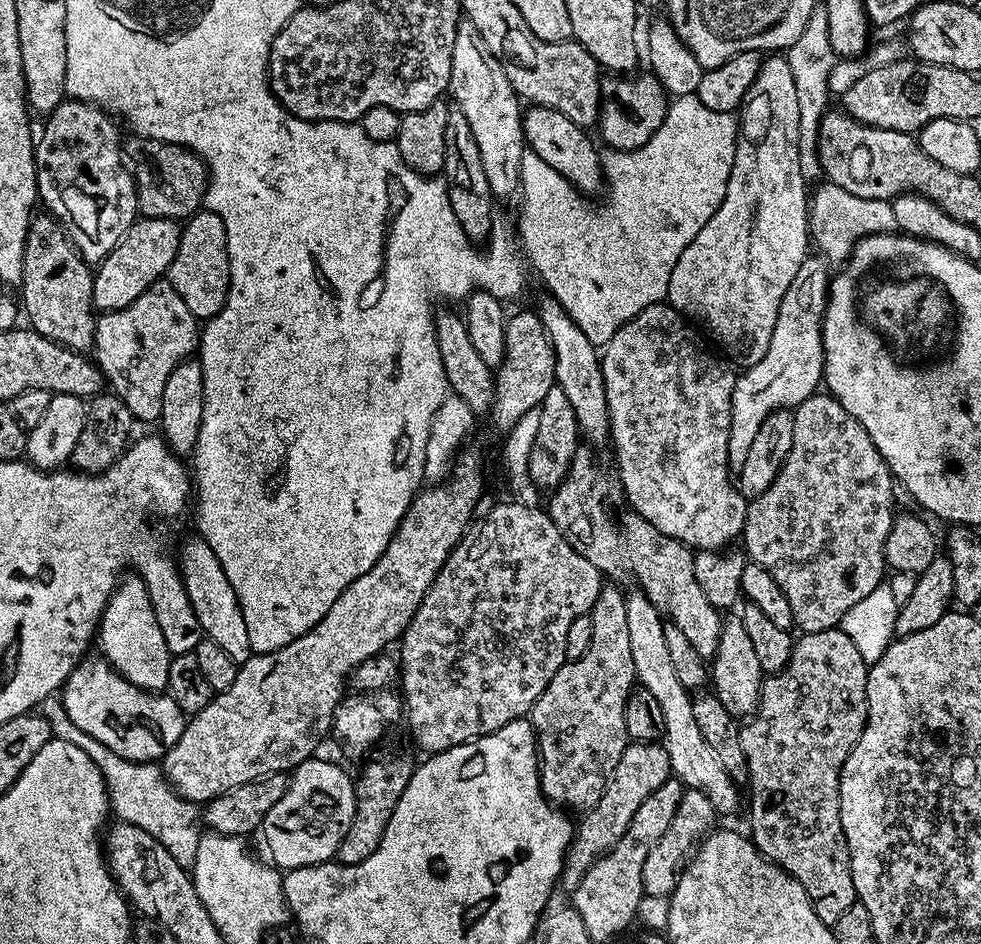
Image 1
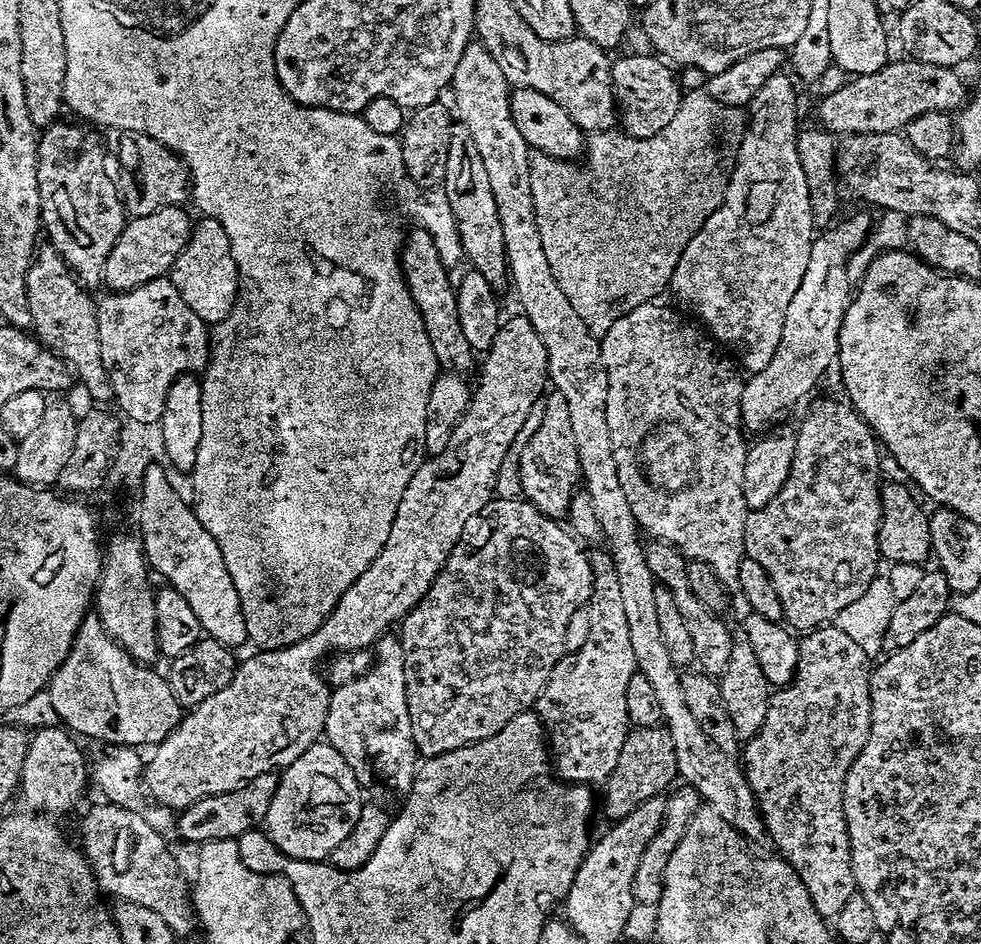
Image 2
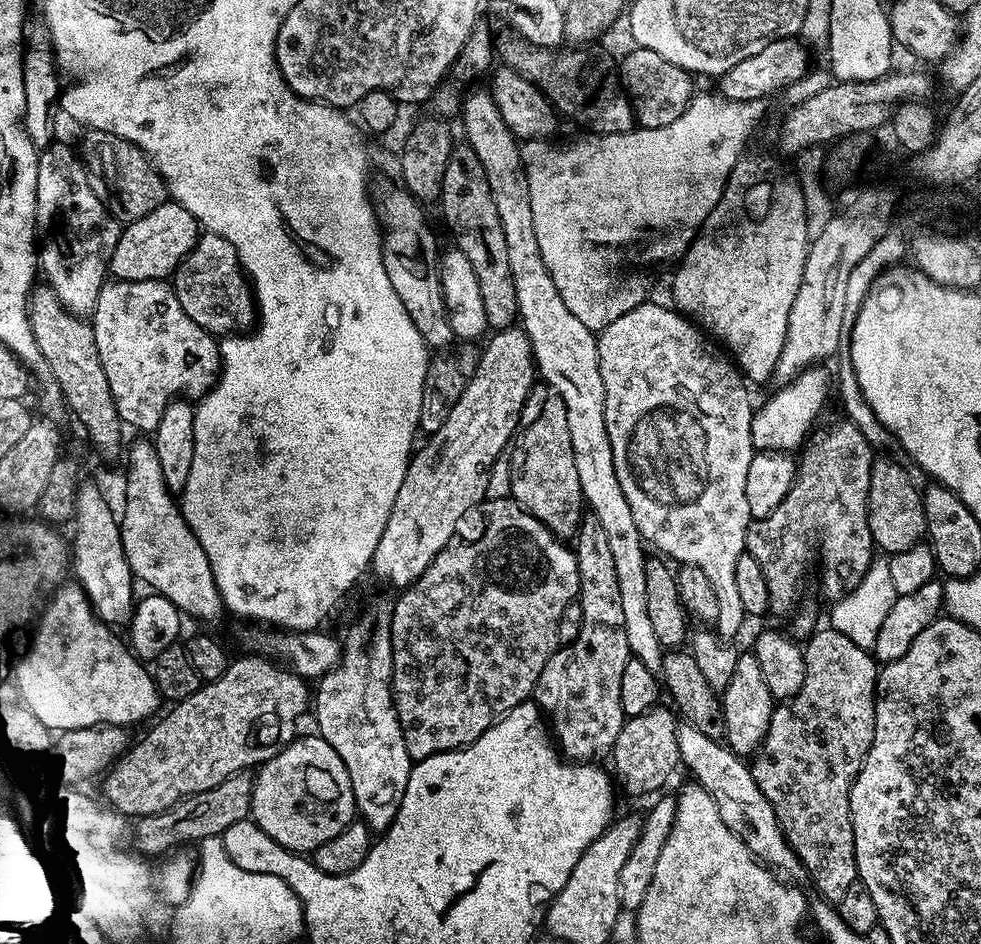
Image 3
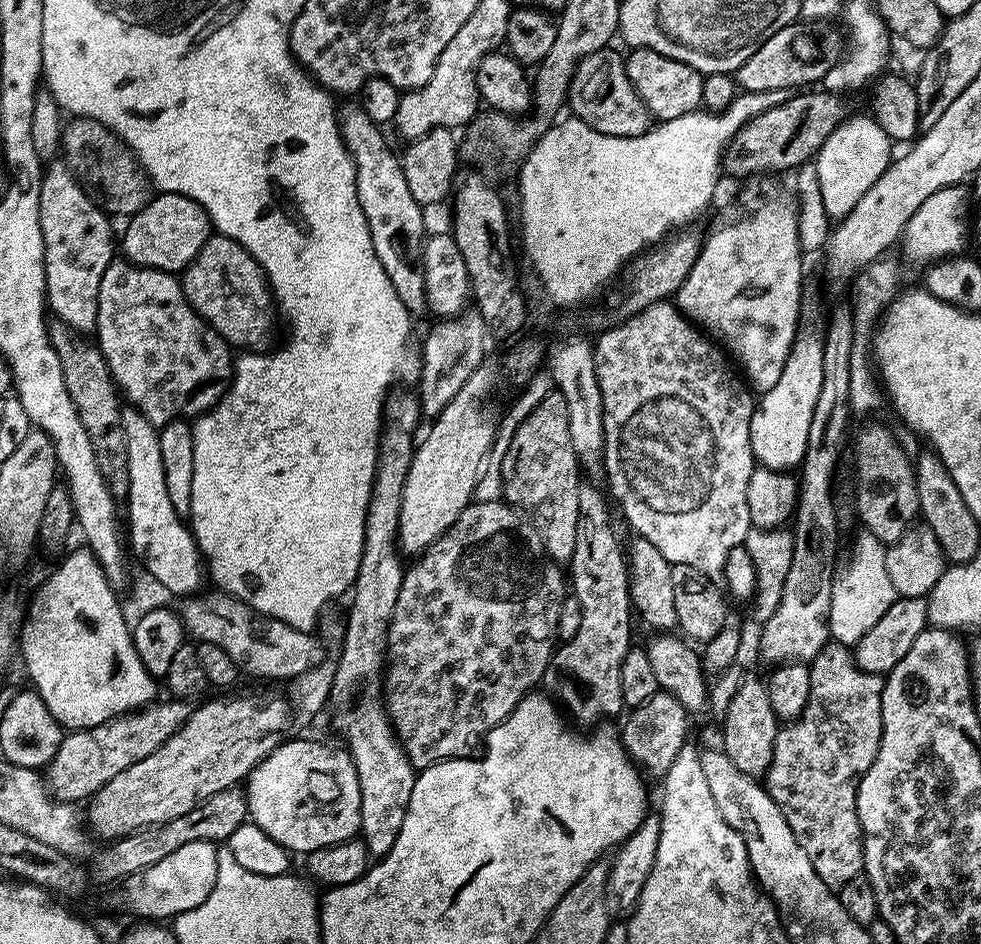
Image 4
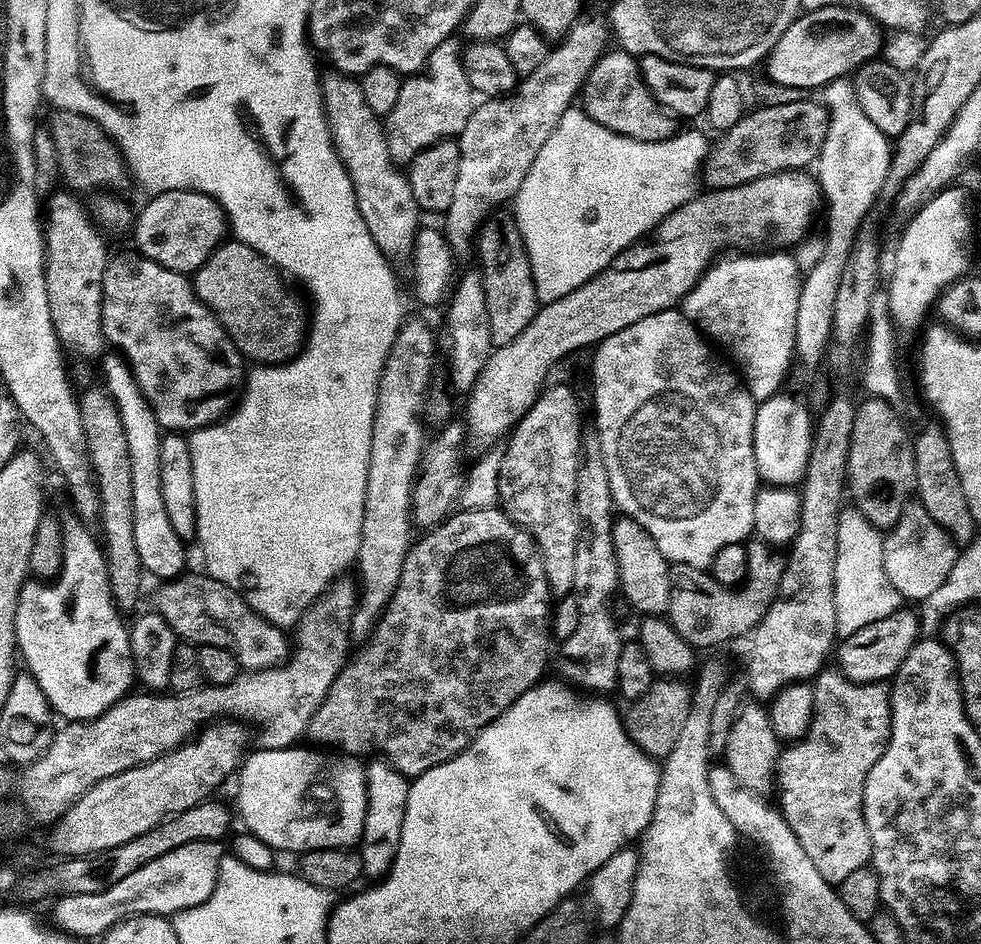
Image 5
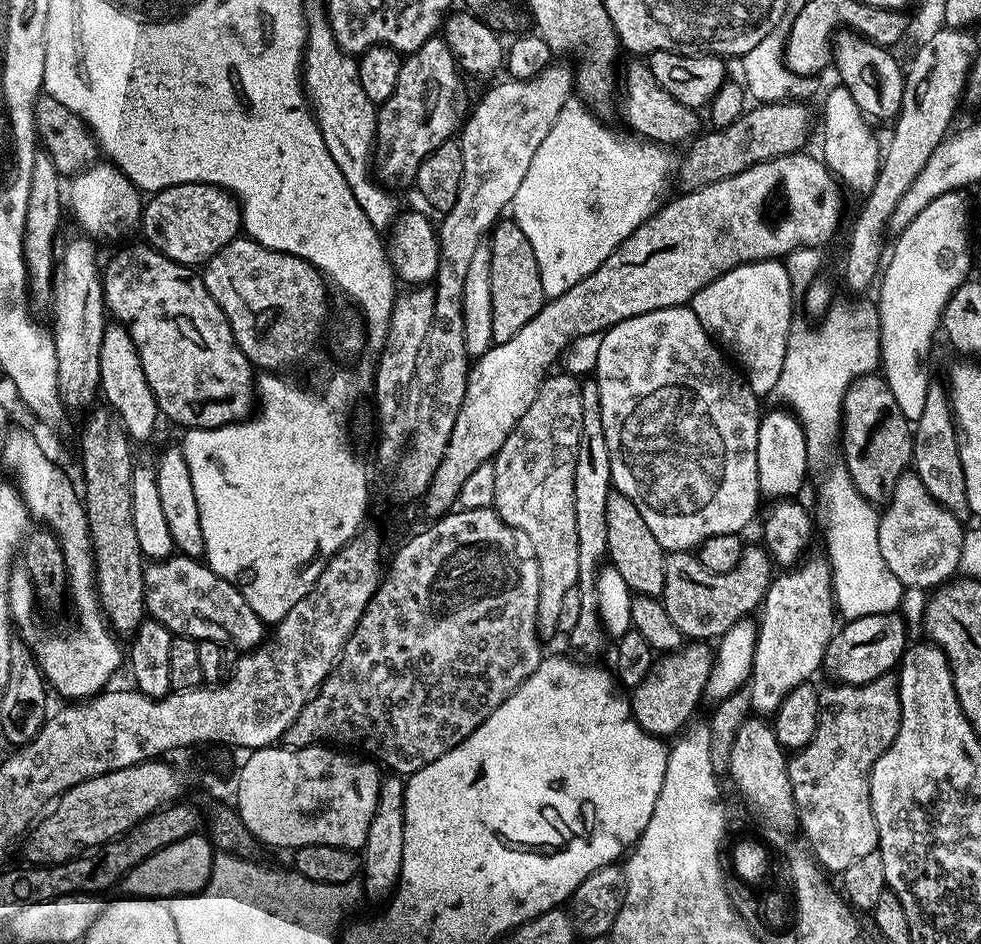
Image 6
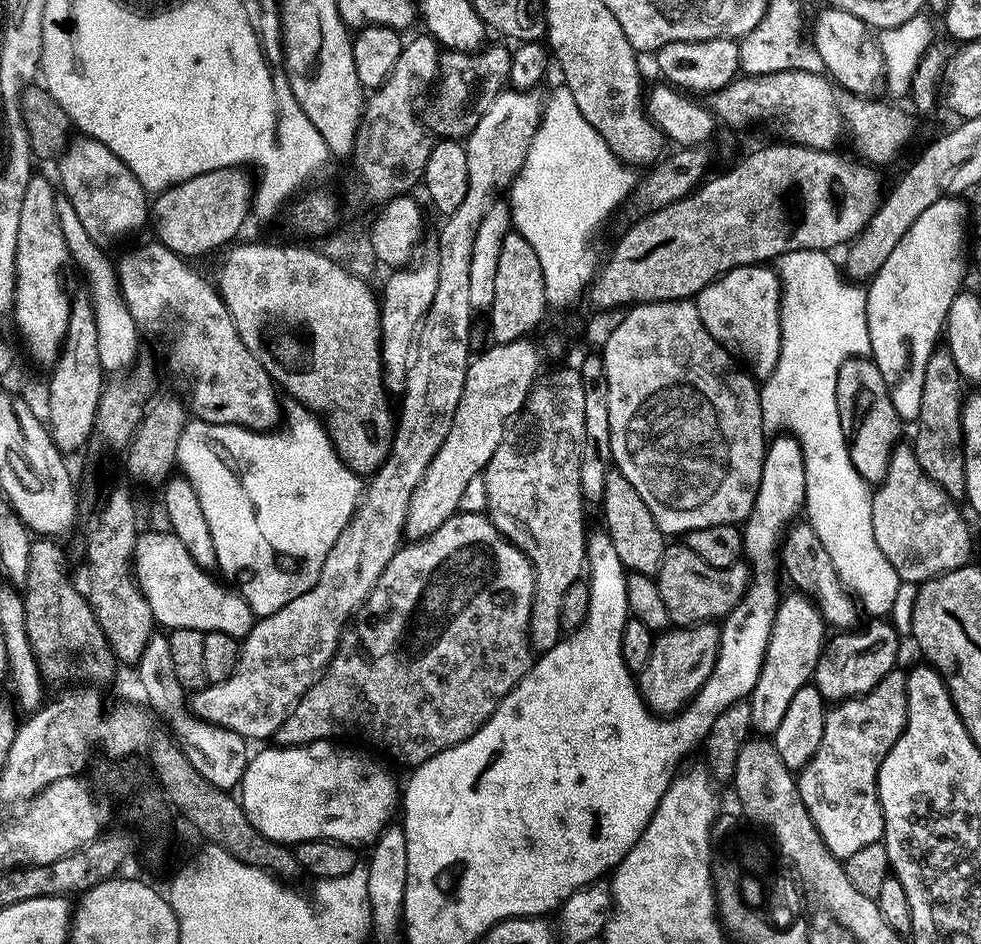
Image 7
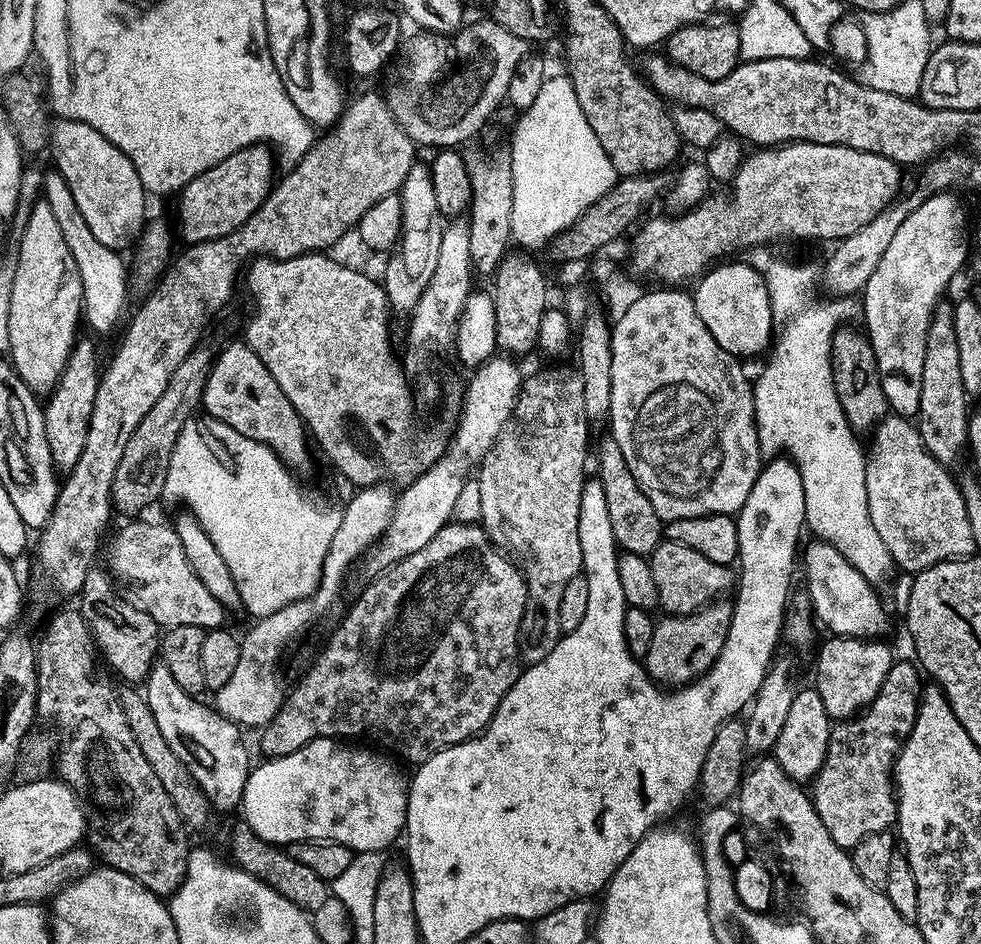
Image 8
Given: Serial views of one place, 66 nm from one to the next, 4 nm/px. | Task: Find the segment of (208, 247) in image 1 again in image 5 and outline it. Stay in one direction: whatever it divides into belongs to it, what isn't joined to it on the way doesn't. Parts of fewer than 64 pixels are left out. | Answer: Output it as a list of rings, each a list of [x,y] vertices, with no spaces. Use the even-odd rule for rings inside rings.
[[[235,238],[225,239],[194,273],[197,298],[220,319],[228,336],[249,361],[283,364],[301,351],[306,339],[306,308],[288,292],[281,273],[261,252]]]

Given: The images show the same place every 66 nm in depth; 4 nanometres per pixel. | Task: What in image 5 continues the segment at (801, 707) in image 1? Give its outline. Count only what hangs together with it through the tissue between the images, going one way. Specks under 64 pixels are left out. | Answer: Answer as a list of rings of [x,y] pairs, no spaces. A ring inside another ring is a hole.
[[[828,666],[816,673],[812,684],[814,714],[806,734],[793,740],[774,762],[776,788],[780,791],[778,807],[790,830],[802,842],[802,850],[818,866],[822,878],[839,886],[854,870],[865,867],[872,859],[872,835],[868,832],[862,798],[866,774],[882,758],[892,733],[892,693],[884,682],[856,684],[835,667]]]

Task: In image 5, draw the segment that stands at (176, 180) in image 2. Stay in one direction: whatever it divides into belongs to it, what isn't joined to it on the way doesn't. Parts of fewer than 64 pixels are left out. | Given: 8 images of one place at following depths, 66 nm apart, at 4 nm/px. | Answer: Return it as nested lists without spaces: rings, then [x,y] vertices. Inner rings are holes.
[[[65,108],[55,109],[53,116],[46,120],[50,134],[54,134],[54,146],[58,149],[58,172],[69,189],[77,193],[92,192],[95,188],[104,188],[109,184],[112,188],[120,188],[129,183],[130,173],[120,147],[110,139],[106,130],[98,126],[86,114],[78,114]]]

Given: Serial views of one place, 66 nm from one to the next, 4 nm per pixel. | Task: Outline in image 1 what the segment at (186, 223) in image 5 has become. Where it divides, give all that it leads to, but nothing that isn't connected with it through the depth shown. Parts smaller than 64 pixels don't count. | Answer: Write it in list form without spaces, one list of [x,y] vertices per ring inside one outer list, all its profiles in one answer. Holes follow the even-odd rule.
[[[140,218],[130,226],[127,236],[95,269],[92,282],[92,303],[104,312],[130,306],[156,280],[167,273],[178,250],[182,228],[175,220]]]

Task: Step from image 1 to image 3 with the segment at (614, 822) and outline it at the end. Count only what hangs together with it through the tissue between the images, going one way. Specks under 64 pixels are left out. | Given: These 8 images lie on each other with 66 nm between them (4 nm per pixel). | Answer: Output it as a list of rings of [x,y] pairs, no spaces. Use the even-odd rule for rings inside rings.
[[[657,706],[646,710],[646,714],[629,716],[624,721],[622,730],[610,753],[610,761],[616,767],[614,780],[632,796],[648,796],[651,792],[659,793],[664,783],[672,776],[675,768],[681,767],[678,750],[678,716],[671,707]]]

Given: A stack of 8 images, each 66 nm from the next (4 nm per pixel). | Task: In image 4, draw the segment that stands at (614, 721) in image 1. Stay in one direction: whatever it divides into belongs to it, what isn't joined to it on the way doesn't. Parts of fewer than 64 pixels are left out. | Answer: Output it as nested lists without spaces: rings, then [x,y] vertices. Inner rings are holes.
[[[596,492],[580,493],[580,525],[570,567],[570,588],[578,598],[578,606],[582,606],[582,626],[578,626],[578,634],[574,634],[572,640],[555,649],[542,684],[577,725],[596,726],[607,721],[604,720],[607,716],[625,711],[622,658],[626,658],[633,643],[632,618],[634,620],[626,554],[612,529],[608,508]]]

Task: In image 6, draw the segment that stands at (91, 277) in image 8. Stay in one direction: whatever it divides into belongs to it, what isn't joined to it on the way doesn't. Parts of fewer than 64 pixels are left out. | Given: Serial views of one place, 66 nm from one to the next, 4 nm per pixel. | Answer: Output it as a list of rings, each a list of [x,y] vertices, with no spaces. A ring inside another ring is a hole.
[[[119,322],[109,323],[102,338],[102,358],[100,359],[100,392],[105,396],[107,405],[120,418],[120,423],[128,431],[128,439],[133,442],[148,440],[156,432],[156,423],[161,423],[160,407],[156,404],[154,394],[146,382],[146,374],[142,370],[142,362],[127,328]]]

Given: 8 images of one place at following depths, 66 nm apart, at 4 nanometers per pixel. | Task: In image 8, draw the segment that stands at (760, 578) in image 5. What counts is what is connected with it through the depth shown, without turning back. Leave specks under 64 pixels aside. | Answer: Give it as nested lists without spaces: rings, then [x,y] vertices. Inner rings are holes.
[[[667,538],[661,539],[660,545],[653,550],[650,563],[654,570],[654,583],[658,586],[659,607],[673,616],[697,612],[705,604],[723,597],[724,591],[734,584],[734,572],[729,565],[710,562],[706,554],[698,554],[698,550],[690,550],[690,546],[682,546],[682,542]]]

